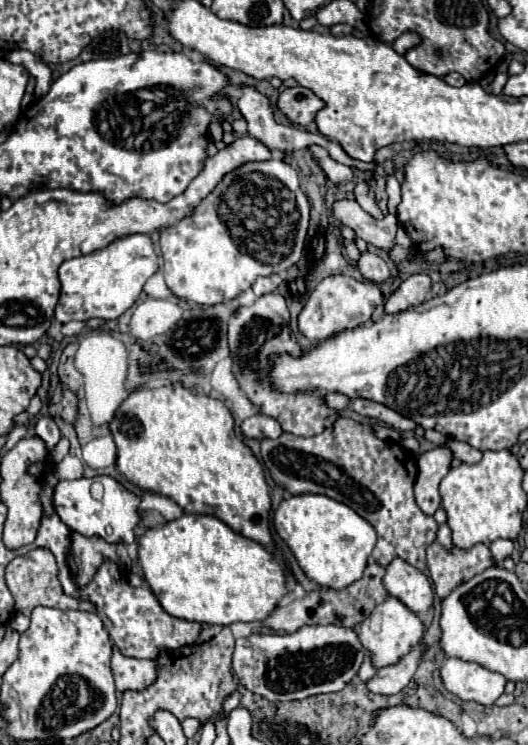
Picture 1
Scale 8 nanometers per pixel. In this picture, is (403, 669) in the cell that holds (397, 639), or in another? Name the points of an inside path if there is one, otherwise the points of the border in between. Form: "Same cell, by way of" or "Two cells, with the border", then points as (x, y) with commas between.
Two cells, with the border (378, 670), (387, 665), (394, 665), (394, 662), (399, 661), (401, 657), (409, 653), (422, 640)

